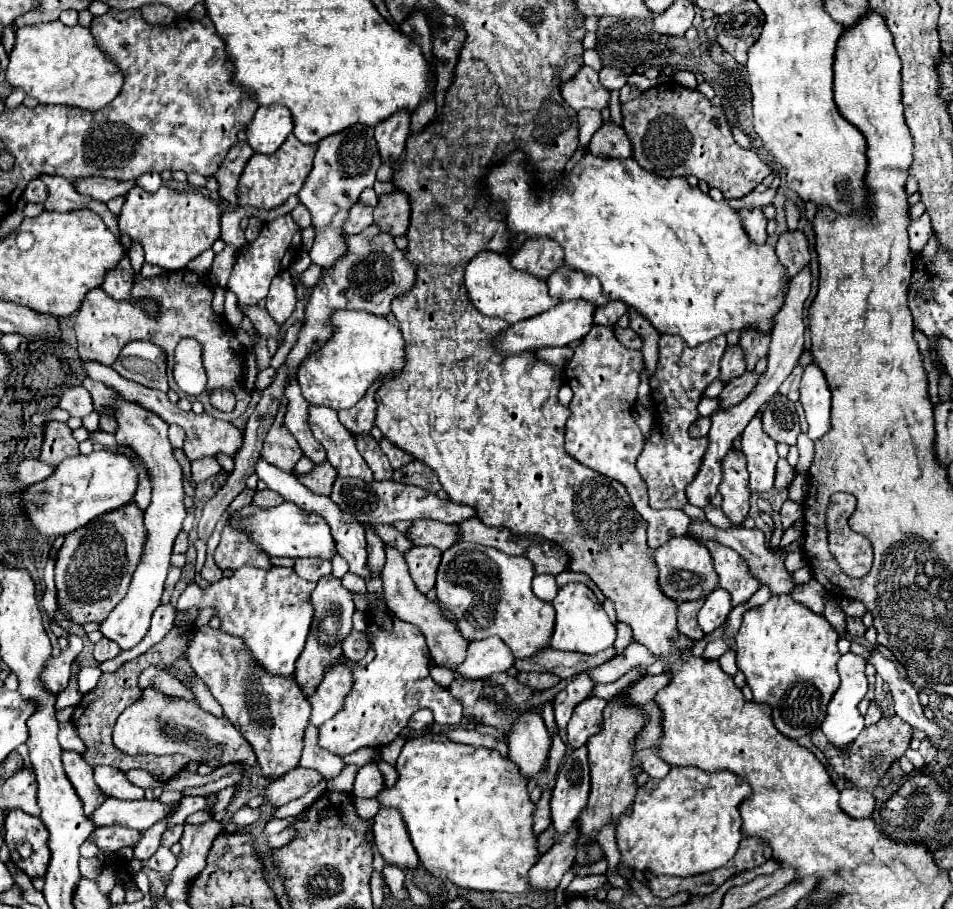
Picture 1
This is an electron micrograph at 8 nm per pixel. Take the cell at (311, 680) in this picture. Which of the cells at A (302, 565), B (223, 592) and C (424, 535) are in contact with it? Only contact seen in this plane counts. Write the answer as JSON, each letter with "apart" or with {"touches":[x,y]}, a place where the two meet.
{"A":{"touches":[323,577]},"B":{"touches":[309,628]},"C":"apart"}

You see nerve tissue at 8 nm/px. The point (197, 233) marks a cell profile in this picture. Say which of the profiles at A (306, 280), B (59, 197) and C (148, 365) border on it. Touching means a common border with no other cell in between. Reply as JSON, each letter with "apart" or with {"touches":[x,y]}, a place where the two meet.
{"A":"apart","B":{"touches":[117,224]},"C":"apart"}

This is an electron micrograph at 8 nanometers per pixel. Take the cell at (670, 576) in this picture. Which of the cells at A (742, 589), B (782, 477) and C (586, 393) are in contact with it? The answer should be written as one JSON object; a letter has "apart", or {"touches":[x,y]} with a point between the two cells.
{"A":{"touches":[713,561]},"B":"apart","C":{"touches":[668,540]}}

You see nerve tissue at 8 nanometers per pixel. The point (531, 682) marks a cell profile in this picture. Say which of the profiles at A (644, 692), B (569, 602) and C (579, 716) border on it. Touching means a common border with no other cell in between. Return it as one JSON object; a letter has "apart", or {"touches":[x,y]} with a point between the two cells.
{"A":"apart","B":"apart","C":"apart"}

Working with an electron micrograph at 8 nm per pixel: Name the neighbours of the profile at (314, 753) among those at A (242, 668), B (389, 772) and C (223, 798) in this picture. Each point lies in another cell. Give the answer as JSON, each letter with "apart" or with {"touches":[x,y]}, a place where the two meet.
{"A":{"touches":[302,743]},"B":"apart","C":"apart"}

